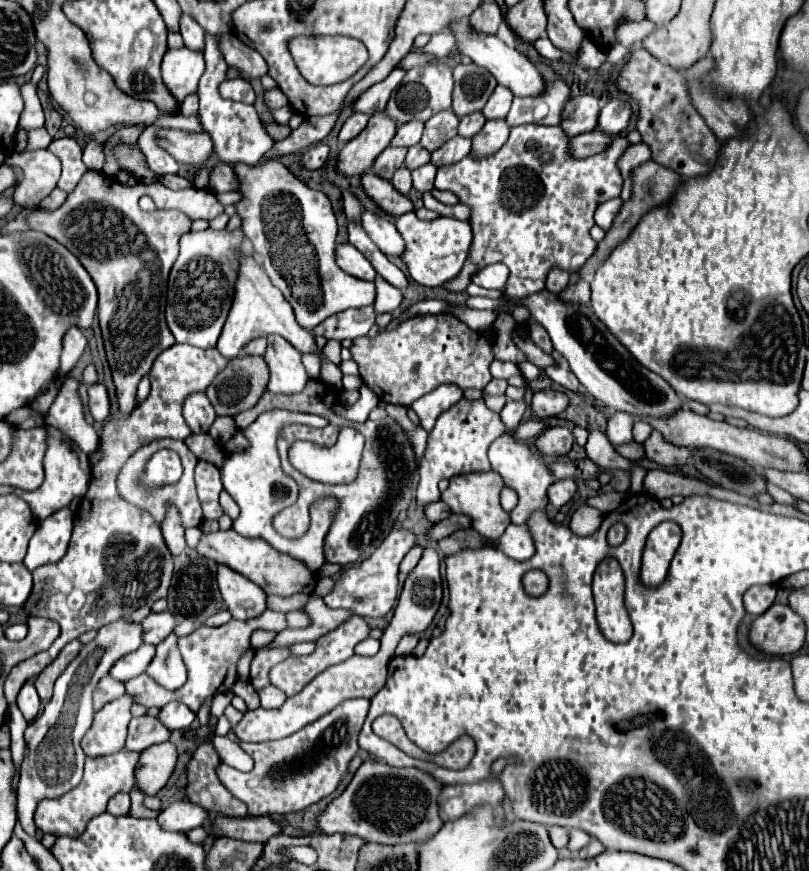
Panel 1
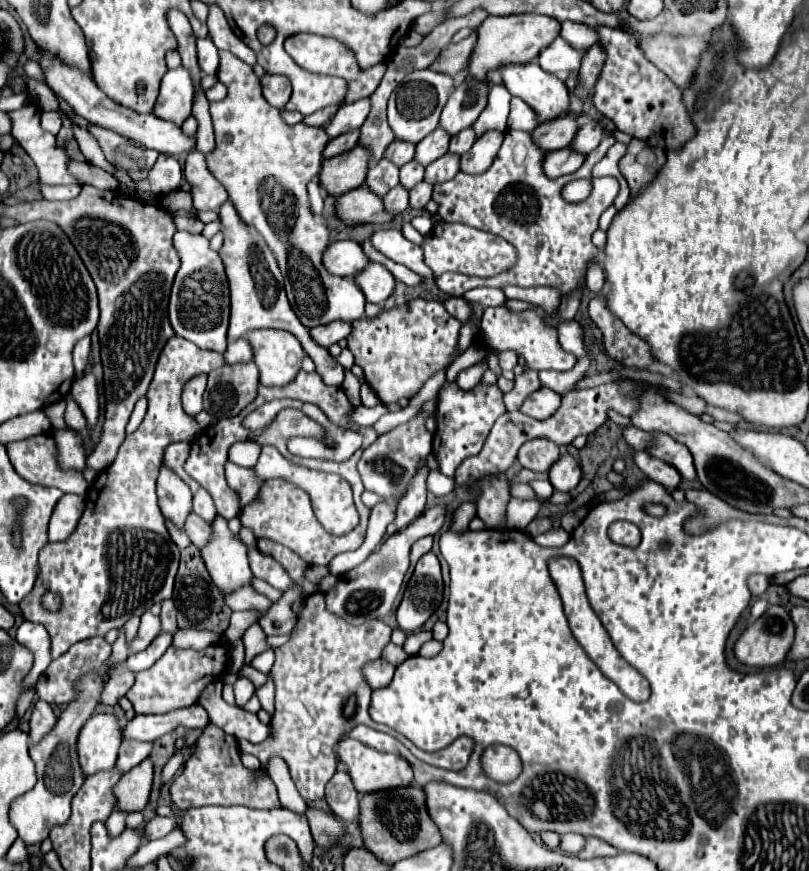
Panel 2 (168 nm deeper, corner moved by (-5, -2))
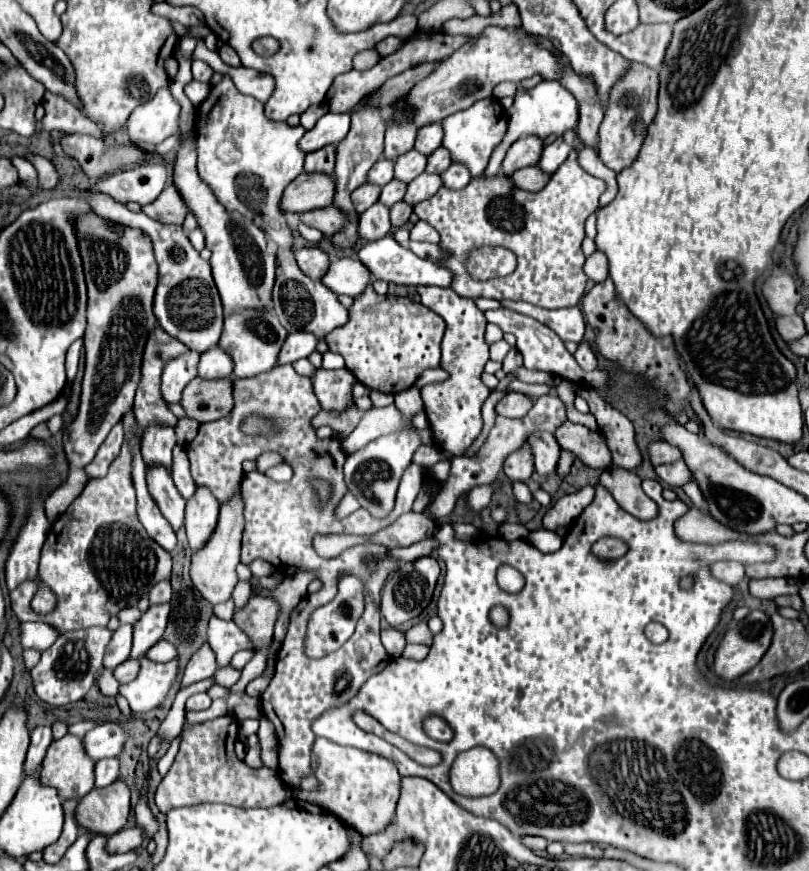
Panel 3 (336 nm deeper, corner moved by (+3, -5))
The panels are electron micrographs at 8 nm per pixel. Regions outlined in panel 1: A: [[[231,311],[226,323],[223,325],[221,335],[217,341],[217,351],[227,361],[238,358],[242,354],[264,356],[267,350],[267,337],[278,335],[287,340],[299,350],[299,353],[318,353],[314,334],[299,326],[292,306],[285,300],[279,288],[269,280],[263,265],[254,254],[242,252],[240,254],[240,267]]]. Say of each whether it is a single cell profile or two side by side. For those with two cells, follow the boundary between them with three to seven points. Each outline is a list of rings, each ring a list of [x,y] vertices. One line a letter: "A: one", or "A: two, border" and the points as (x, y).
A: two, border (266, 337), (255, 337), (241, 350), (242, 353)

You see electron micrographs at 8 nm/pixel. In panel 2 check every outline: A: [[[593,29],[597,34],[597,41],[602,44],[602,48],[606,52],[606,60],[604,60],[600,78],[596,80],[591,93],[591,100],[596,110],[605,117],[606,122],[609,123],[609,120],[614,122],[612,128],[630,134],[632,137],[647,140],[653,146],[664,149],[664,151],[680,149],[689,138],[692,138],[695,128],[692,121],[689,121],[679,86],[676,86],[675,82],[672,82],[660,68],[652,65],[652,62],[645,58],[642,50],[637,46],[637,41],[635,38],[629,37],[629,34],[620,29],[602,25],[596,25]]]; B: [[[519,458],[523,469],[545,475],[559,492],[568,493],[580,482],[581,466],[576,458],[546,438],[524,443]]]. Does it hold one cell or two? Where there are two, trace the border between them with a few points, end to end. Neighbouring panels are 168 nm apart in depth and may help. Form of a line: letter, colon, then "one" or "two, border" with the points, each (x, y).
A: one
B: two, border (562, 450), (553, 462), (545, 474)

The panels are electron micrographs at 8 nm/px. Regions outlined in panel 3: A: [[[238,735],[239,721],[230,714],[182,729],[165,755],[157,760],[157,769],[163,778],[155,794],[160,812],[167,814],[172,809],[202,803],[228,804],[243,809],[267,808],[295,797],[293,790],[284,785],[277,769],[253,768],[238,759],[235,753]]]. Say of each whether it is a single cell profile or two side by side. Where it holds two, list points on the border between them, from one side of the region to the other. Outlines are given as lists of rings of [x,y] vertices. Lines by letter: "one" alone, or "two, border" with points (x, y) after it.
A: two, border (181, 733), (179, 749), (163, 777)

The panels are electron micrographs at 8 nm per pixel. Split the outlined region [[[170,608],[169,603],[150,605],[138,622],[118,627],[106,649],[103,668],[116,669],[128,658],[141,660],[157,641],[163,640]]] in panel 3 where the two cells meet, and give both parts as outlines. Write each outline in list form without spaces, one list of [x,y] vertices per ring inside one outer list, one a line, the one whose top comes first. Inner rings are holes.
[[[169,603],[150,605],[140,620],[133,624],[133,645],[129,659],[141,660],[157,641],[163,640],[170,608]]]
[[[124,624],[113,632],[103,659],[103,668],[113,670],[127,661],[133,645],[133,624]]]

